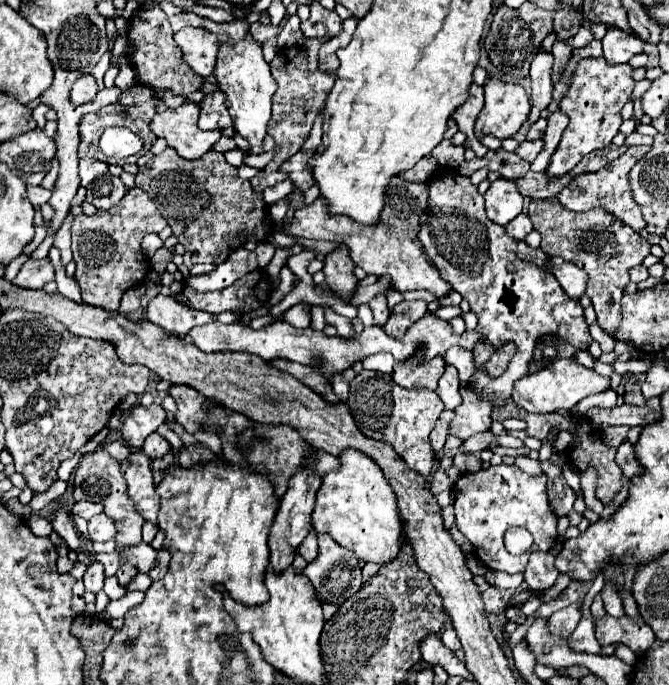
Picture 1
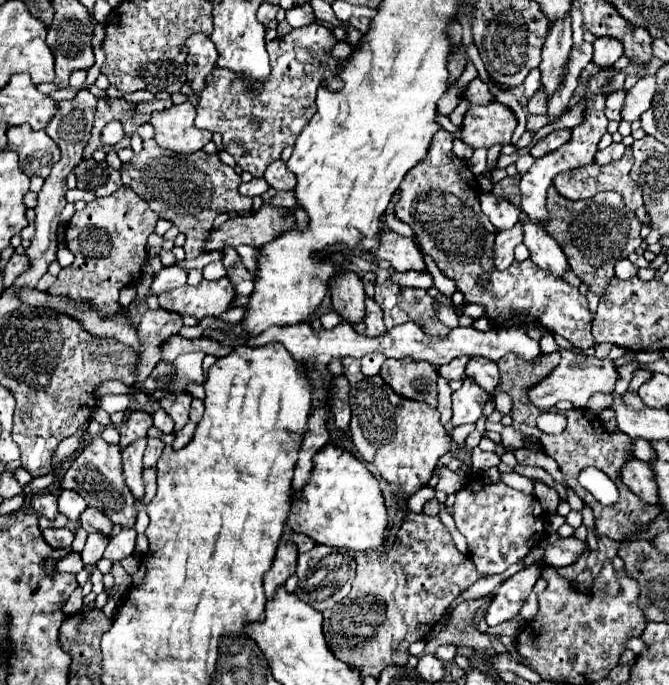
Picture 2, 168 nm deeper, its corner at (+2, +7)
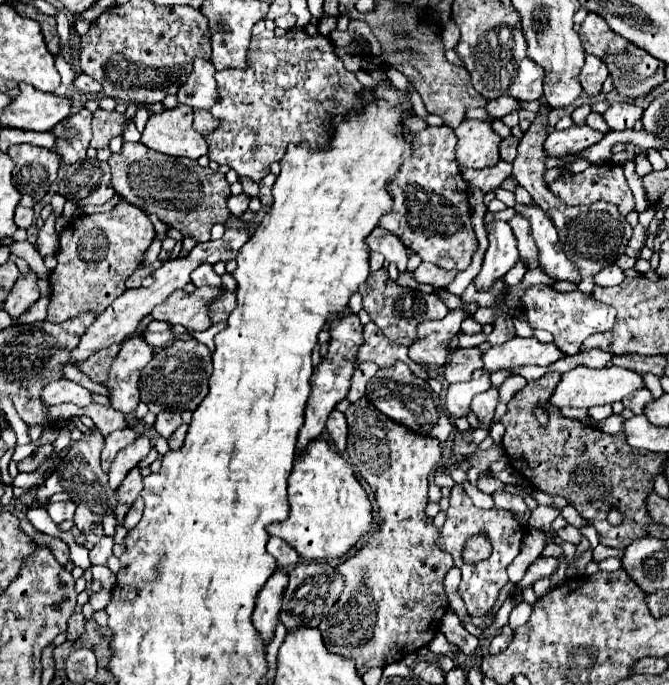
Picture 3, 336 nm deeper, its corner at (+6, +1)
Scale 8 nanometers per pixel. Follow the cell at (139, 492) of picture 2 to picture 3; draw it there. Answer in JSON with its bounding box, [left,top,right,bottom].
[108,435,152,489]

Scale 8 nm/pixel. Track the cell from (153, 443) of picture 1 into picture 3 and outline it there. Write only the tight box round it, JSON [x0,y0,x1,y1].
[114,467,142,525]

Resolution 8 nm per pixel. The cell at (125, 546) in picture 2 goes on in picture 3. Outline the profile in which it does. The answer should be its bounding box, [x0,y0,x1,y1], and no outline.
[90,537,114,565]

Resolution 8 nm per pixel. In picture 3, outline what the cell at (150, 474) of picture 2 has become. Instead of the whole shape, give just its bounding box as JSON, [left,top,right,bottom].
[124,497,144,531]

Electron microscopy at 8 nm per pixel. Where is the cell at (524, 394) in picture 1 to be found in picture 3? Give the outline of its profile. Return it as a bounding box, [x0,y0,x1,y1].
[550,367,644,407]

